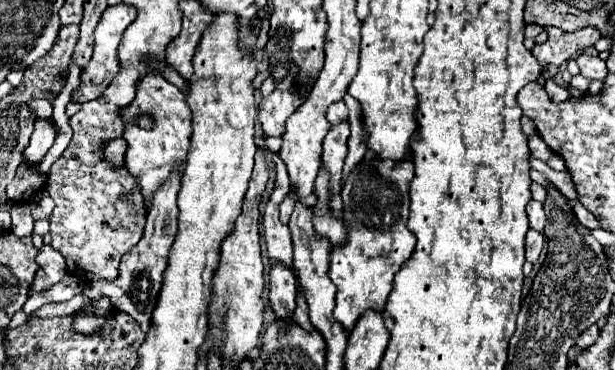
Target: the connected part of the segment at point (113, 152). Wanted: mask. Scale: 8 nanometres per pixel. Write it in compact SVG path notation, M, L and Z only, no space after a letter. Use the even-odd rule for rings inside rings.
M122 137L104 141L104 147L102 147L102 153L104 153L106 161L112 163L114 169L124 167L124 155L126 155L126 151L128 151L128 145L126 145L126 141Z

